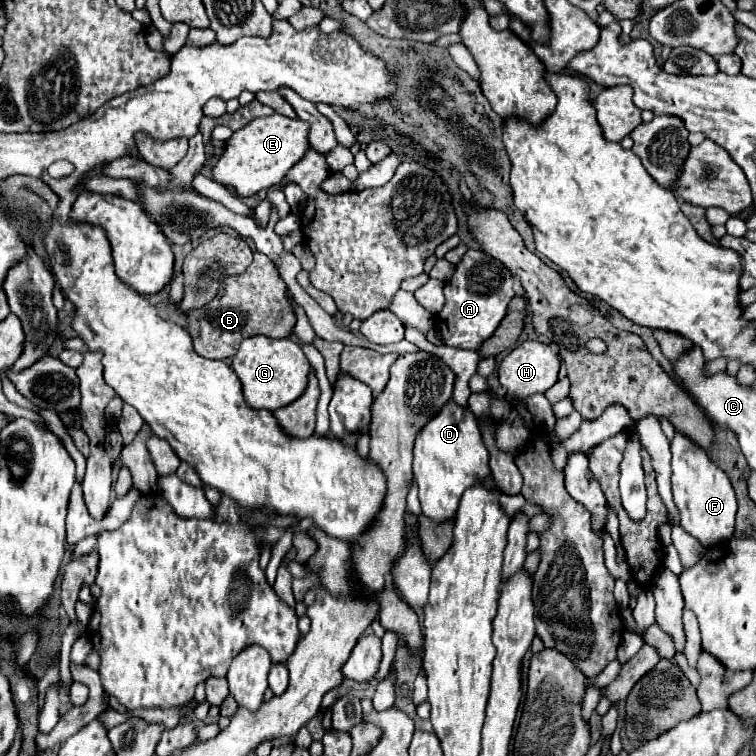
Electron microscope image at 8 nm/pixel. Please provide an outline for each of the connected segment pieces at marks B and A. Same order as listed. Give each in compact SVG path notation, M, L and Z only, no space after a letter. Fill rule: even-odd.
M255 251L251 266L237 276L227 276L221 282L221 290L203 308L181 312L189 324L189 334L193 338L193 348L199 356L211 360L227 360L235 356L241 340L263 334L269 338L287 338L295 326L293 308L285 296L285 284L279 278L273 262Z
M467 250L463 260L455 266L455 274L445 284L445 306L437 314L435 326L447 346L479 350L499 328L513 296L513 276L505 264L481 250Z

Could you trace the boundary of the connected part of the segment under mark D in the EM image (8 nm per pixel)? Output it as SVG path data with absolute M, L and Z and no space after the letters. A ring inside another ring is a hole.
M449 400L417 434L413 474L419 486L421 510L433 520L447 520L455 516L461 494L477 482L477 474L489 476L489 454L477 426L477 418L469 406L459 406Z

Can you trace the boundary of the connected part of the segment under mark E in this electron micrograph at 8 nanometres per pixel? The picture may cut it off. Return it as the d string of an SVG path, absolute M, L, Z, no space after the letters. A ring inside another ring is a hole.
M281 114L267 118L255 118L225 142L223 154L213 166L213 180L235 188L239 196L253 196L259 190L267 190L281 184L287 170L307 152L309 148L309 126L303 120L291 120Z

